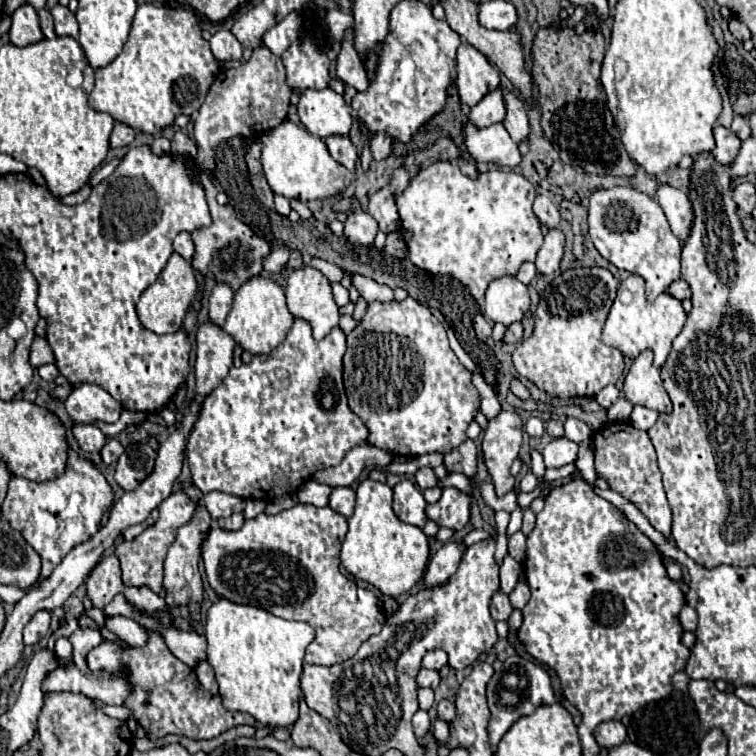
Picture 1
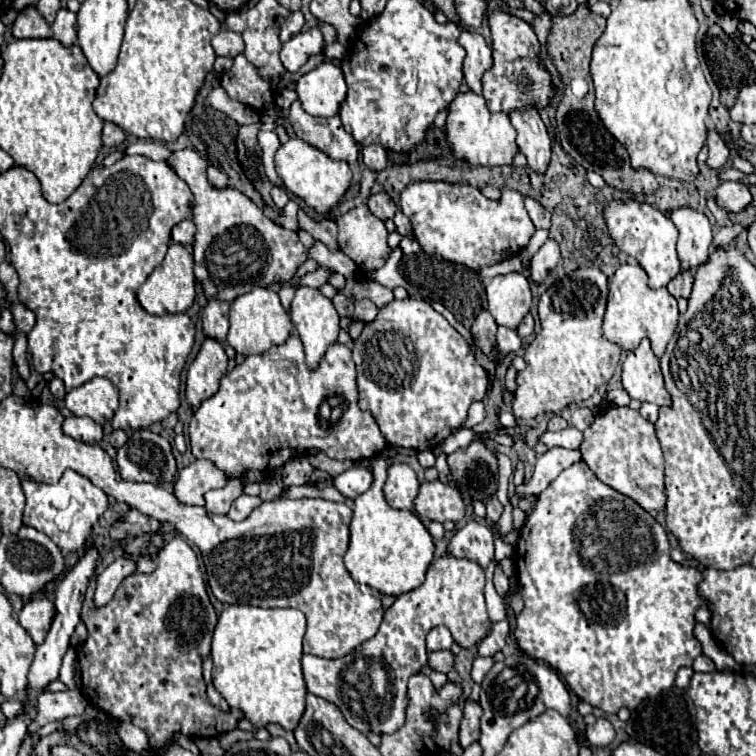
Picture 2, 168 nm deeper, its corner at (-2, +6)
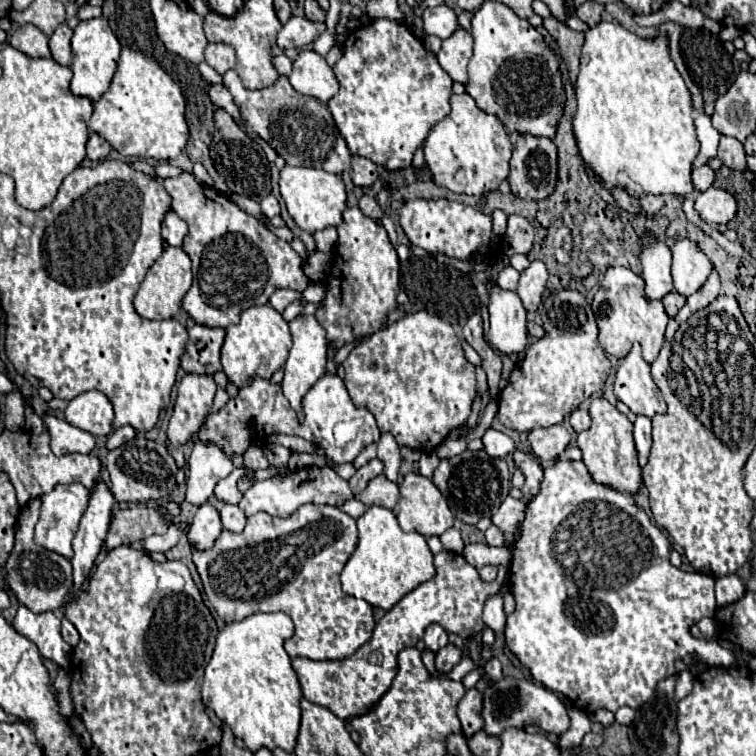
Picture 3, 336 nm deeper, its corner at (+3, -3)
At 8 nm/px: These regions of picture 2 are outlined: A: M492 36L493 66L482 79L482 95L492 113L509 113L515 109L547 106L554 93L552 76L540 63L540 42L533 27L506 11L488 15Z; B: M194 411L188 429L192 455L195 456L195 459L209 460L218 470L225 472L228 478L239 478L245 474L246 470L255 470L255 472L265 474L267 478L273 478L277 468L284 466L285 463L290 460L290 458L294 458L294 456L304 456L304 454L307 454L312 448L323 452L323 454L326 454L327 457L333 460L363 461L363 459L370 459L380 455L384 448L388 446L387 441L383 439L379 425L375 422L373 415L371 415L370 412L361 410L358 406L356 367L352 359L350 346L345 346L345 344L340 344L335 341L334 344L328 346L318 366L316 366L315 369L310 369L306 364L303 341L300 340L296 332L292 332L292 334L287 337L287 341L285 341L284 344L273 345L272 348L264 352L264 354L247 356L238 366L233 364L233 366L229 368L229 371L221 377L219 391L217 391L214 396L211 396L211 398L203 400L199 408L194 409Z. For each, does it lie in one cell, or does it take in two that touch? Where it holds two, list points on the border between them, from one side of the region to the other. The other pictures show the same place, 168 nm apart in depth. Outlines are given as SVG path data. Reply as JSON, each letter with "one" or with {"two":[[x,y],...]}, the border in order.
{"A":"one","B":"one"}

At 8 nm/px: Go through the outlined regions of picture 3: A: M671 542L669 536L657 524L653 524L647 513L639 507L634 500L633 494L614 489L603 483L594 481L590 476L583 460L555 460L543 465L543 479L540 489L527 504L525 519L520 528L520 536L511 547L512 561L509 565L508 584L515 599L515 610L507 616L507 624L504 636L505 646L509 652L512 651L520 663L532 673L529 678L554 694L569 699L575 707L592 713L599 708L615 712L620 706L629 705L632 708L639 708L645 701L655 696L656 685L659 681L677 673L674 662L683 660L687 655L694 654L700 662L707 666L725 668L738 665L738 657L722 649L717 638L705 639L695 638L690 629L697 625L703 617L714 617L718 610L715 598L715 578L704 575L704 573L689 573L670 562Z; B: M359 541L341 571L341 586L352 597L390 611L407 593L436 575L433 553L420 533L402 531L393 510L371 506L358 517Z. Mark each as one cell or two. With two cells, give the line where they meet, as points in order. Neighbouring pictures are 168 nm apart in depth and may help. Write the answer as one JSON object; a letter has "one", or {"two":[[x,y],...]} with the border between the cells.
{"A":"one","B":"one"}

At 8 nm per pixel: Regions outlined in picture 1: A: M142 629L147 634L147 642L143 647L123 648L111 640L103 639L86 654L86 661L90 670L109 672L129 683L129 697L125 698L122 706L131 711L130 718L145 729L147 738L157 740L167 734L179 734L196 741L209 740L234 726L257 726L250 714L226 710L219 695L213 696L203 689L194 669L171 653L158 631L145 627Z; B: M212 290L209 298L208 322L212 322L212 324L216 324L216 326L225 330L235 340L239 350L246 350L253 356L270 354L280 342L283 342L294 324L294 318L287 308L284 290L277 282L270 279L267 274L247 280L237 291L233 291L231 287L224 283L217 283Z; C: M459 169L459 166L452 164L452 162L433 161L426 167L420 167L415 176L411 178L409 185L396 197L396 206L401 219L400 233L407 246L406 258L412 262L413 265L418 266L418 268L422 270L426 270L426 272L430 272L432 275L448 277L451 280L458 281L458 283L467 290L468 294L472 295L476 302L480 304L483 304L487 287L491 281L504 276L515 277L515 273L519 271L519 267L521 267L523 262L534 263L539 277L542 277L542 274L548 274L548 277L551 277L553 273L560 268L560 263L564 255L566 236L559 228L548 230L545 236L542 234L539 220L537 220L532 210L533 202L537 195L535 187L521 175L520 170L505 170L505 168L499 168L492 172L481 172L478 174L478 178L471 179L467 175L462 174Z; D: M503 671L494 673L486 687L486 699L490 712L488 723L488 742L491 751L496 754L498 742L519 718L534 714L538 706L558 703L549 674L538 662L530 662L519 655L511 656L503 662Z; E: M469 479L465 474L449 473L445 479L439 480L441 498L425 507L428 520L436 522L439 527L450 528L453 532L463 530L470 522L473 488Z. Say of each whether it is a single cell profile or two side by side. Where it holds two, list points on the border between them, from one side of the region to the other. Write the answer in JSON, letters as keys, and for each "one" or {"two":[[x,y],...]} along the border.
{"A":"one","B":{"two":[[234,291],[230,310],[222,327]]},"C":{"two":[[544,236],[536,252],[534,262]]},"D":"one","E":{"two":[[442,488],[453,486],[470,495]]}}

